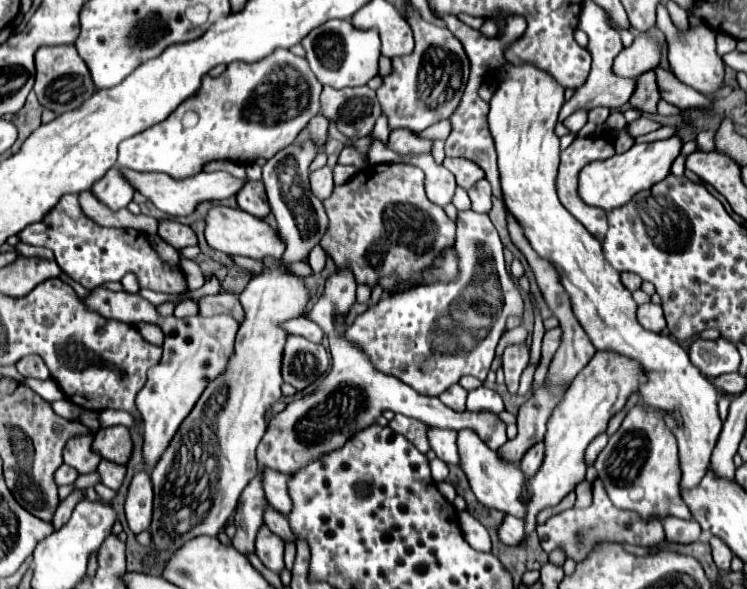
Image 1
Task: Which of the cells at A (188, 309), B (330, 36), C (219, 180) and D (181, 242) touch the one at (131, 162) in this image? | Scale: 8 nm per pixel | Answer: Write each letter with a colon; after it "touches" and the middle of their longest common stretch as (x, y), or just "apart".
A: apart
B: touches (313, 72)
C: touches (163, 173)
D: apart

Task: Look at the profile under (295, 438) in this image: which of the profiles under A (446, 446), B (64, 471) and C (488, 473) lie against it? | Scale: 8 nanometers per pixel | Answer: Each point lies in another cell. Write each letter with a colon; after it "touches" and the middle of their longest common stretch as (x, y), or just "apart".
A: touches (444, 428)
B: apart
C: touches (479, 437)

